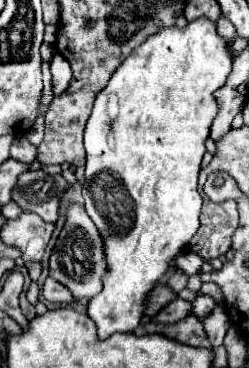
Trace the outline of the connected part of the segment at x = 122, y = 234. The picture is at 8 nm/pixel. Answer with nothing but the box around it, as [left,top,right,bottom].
[83,18,231,338]

